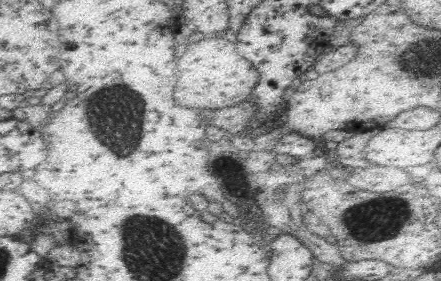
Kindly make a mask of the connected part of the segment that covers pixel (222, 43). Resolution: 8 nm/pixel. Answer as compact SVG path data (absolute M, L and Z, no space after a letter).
M231 35L199 40L187 48L185 60L193 60L189 72L175 86L175 100L183 106L195 108L225 108L247 101L251 90L258 84L258 71L238 53Z

